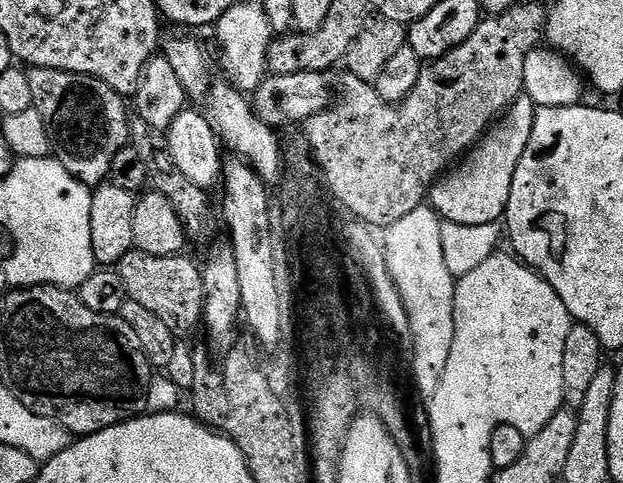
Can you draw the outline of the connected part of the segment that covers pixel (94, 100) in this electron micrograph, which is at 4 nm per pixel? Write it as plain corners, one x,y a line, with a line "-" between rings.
33,69
27,70
30,79
30,87
34,90
35,108
42,115
42,119
48,128
48,134
52,140
52,153
57,161
74,175
83,185
95,187
105,184
109,180
114,159
123,151
130,141
130,116
125,98
106,83
102,83
96,77
87,77
81,73
67,73
57,69

